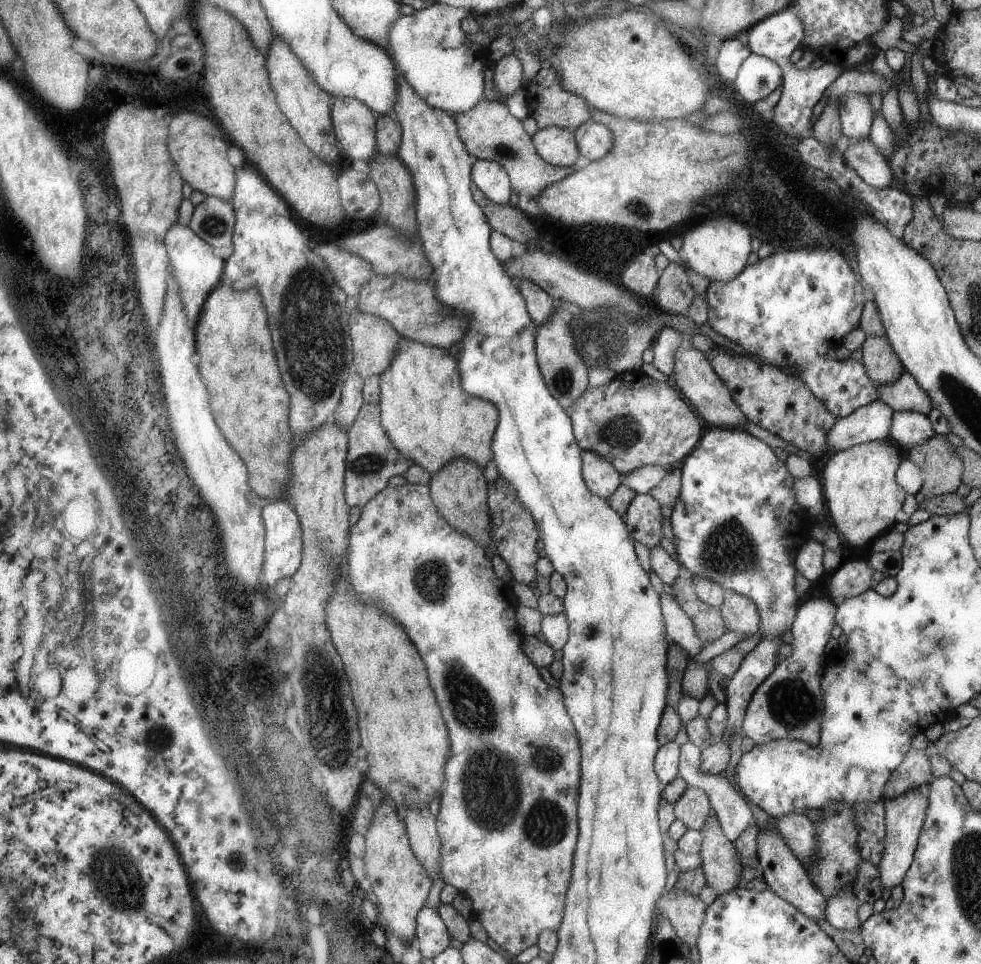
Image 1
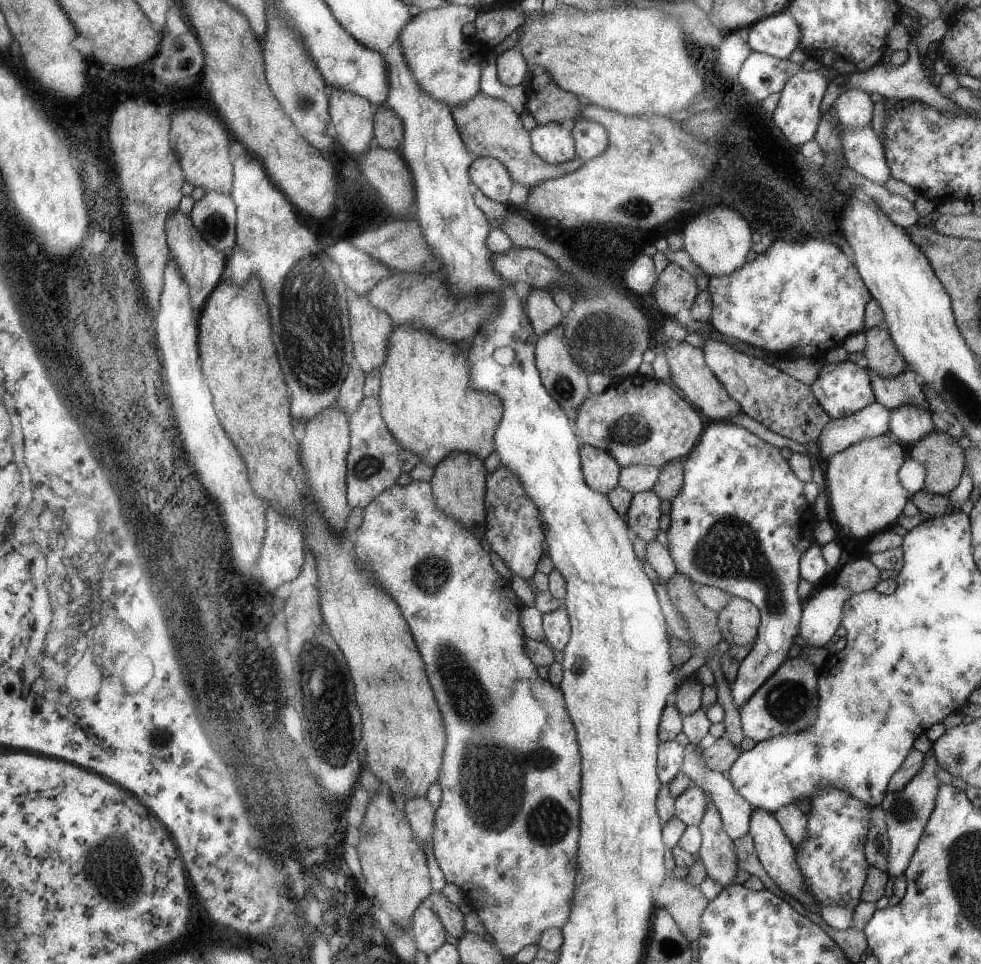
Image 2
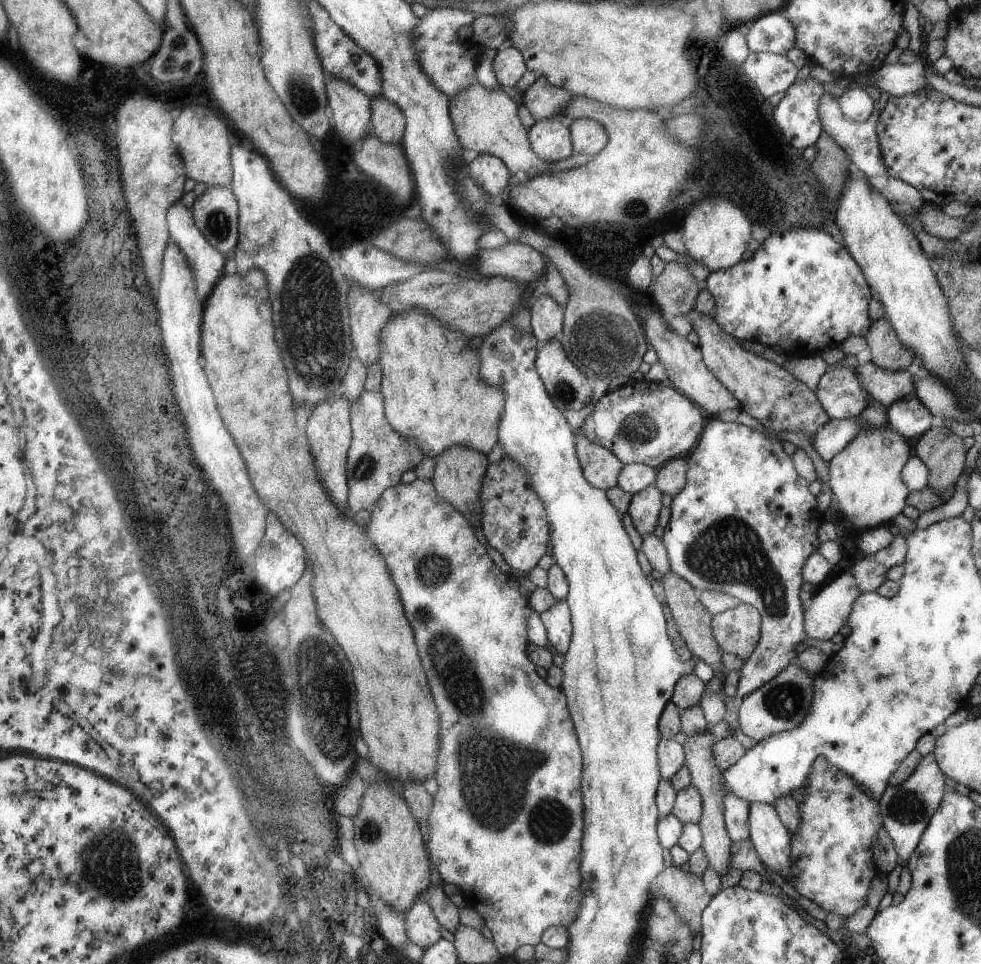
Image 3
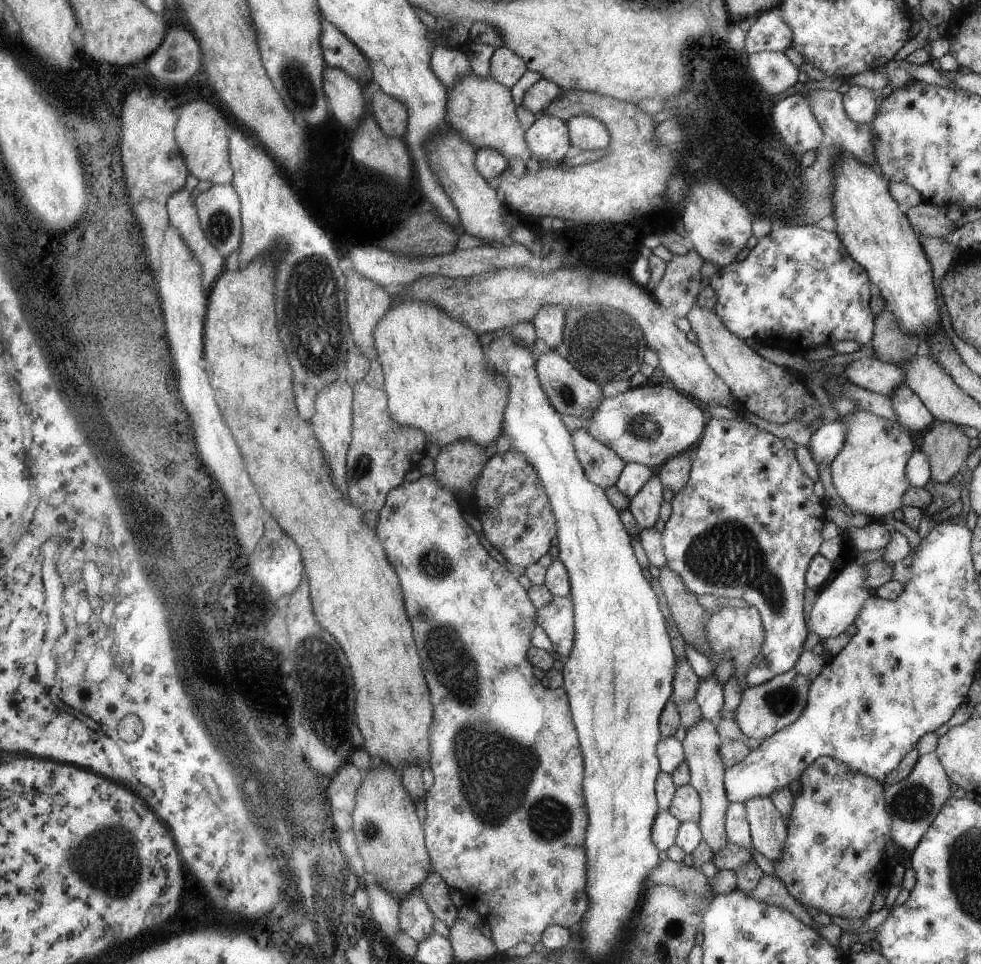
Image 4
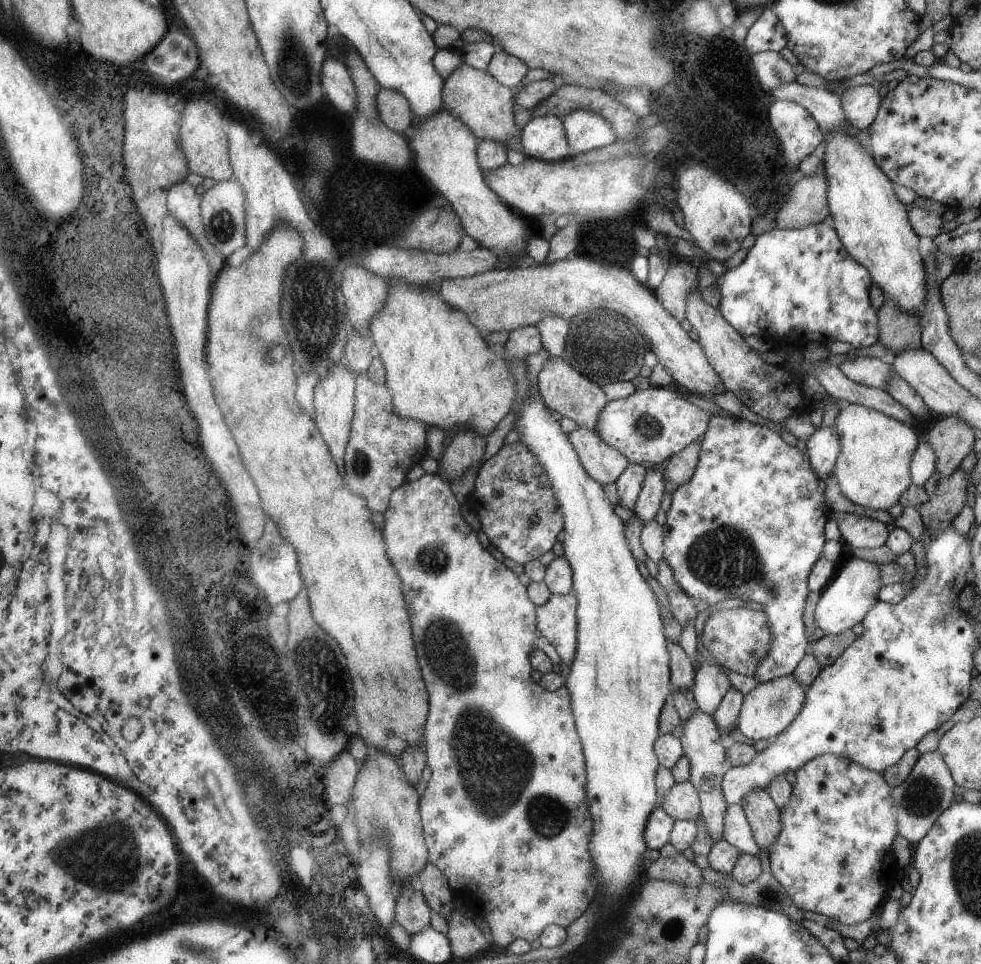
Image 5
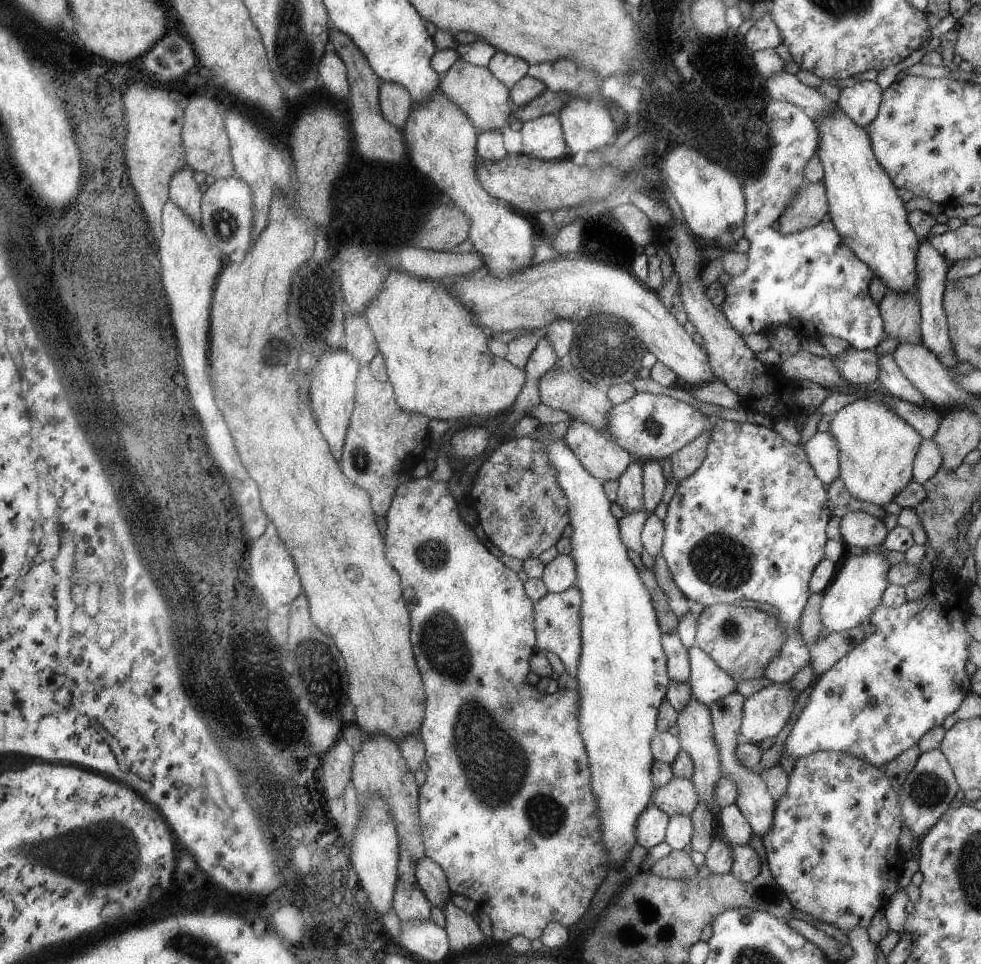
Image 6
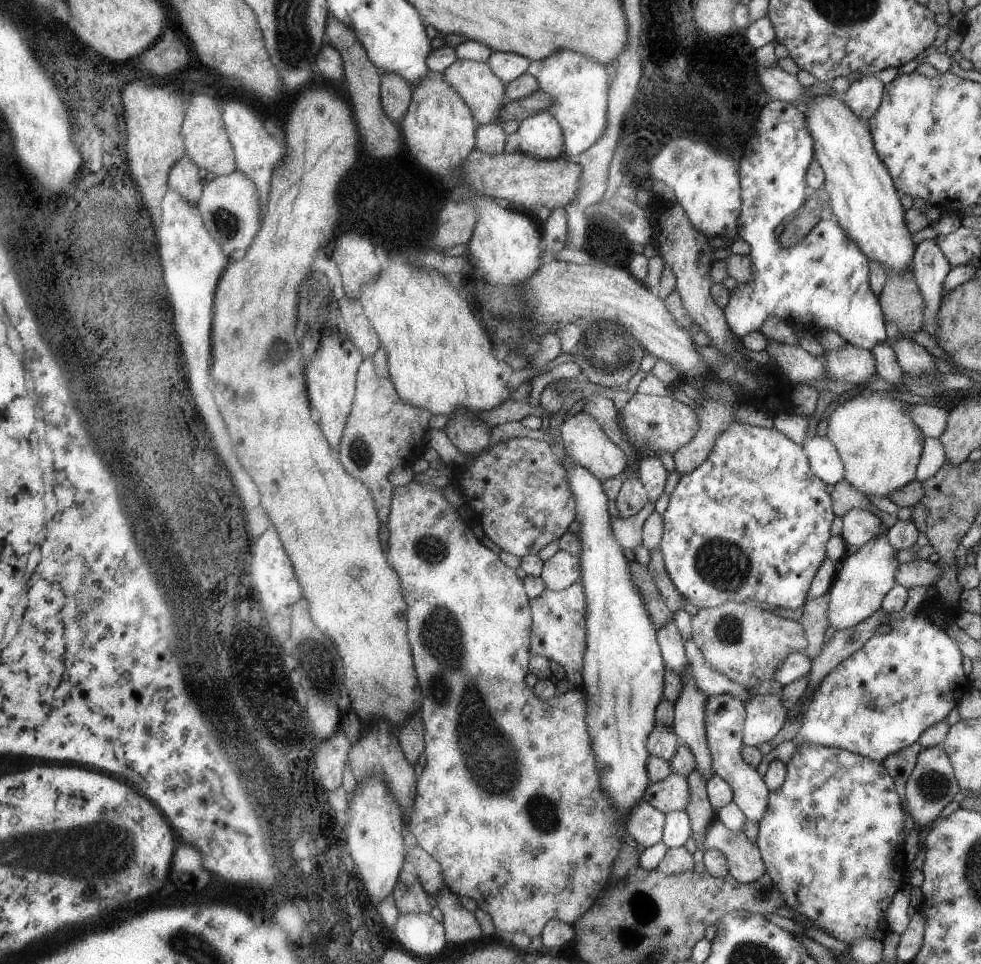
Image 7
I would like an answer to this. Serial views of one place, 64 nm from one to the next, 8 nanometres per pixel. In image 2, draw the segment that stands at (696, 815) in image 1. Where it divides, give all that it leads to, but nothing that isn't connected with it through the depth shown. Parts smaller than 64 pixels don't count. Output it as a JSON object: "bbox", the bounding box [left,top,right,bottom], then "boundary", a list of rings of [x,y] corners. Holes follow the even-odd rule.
{"bbox":[675,785,709,827],"boundary":[[[692,785],[675,798],[675,818],[686,826],[698,827],[707,813],[708,802],[709,796],[700,787]]]}

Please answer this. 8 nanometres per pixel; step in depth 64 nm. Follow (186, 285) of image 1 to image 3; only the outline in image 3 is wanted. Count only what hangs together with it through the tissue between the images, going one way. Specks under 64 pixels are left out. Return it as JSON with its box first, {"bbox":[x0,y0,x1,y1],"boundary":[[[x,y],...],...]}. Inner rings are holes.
{"bbox":[167,200,227,298],"boundary":[[[181,200],[174,202],[168,209],[167,222],[170,234],[170,242],[176,242],[180,246],[180,250],[186,254],[188,258],[188,264],[194,268],[196,272],[196,290],[198,290],[198,296],[205,298],[212,292],[212,288],[216,286],[216,283],[224,274],[225,264],[227,257],[220,251],[216,250],[206,238],[204,234],[200,232],[196,220],[194,220],[194,214],[192,208],[187,208]]]}

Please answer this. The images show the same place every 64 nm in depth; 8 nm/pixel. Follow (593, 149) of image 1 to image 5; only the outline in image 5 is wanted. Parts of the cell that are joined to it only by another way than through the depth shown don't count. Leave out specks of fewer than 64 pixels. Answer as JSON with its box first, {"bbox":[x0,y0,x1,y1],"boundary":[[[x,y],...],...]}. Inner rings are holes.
{"bbox":[564,110,617,153],"boundary":[[[574,110],[564,117],[568,130],[568,142],[574,153],[587,153],[617,142],[615,128],[608,118],[594,110]]]}

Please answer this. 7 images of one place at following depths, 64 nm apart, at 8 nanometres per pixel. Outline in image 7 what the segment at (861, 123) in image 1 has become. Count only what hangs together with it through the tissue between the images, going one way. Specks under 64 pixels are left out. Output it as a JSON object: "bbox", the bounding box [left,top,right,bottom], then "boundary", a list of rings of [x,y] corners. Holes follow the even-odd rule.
{"bbox":[841,75,886,122],"boundary":[[[864,75],[854,81],[841,96],[860,118],[869,122],[882,104],[884,92],[886,86],[882,84],[878,75]]]}

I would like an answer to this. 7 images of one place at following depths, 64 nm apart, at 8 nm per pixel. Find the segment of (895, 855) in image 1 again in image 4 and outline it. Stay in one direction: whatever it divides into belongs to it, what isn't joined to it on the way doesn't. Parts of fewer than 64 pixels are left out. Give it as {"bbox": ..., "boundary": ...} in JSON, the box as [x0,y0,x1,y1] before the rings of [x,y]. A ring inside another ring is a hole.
{"bbox":[886,752,953,853],"boundary":[[[931,752],[919,756],[912,772],[902,782],[887,785],[886,806],[895,818],[895,824],[892,825],[893,840],[902,850],[912,853],[918,846],[944,804],[948,804],[948,799],[953,794],[950,791],[952,783],[938,755]]]}

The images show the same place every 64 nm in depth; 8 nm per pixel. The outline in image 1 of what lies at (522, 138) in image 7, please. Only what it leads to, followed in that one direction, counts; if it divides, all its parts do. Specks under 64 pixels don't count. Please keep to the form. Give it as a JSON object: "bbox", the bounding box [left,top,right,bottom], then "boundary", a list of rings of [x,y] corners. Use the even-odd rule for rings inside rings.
{"bbox":[531,126,583,168],"boundary":[[[550,126],[539,129],[531,137],[534,139],[535,149],[548,163],[564,168],[566,166],[576,168],[583,163],[570,129]]]}

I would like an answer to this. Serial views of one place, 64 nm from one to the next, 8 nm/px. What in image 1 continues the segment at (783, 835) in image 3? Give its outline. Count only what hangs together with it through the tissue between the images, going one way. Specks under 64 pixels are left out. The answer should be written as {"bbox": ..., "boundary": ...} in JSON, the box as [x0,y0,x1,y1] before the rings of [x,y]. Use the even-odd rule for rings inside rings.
{"bbox":[757,827,827,921],"boundary":[[[759,827],[757,837],[757,866],[762,872],[762,878],[766,885],[775,892],[779,898],[786,900],[791,906],[796,907],[800,912],[813,921],[825,919],[827,911],[827,896],[815,886],[815,883],[808,875],[807,868],[799,862],[799,858],[787,846],[786,840],[772,830],[764,830]]]}

